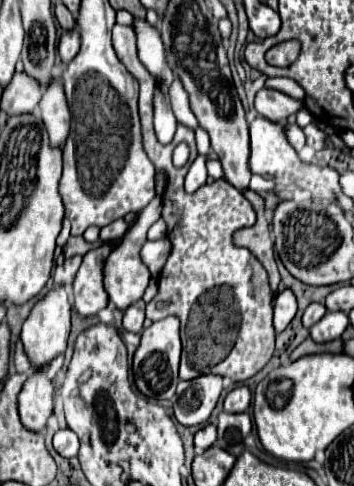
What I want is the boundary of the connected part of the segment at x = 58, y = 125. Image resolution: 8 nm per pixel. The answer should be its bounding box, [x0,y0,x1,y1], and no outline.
[41,79,71,145]

